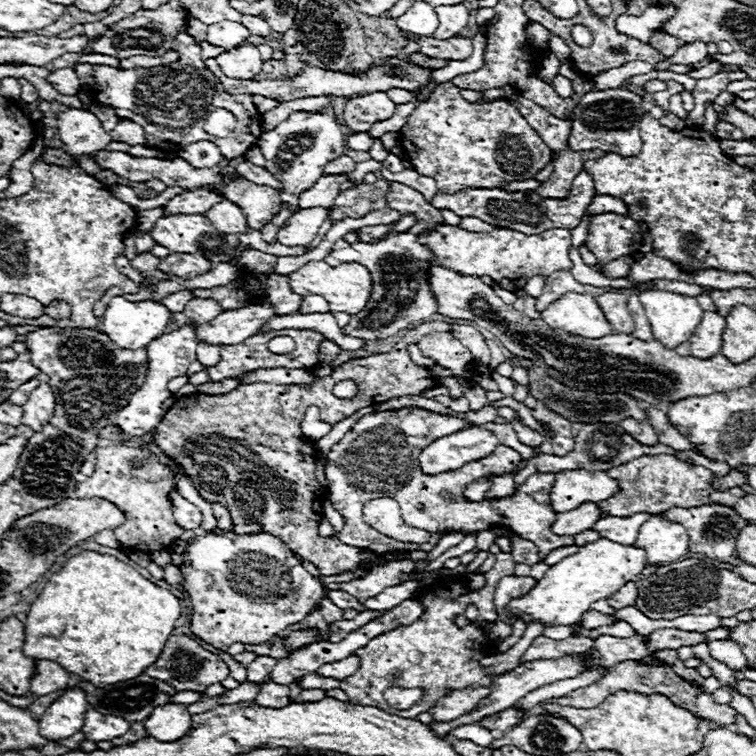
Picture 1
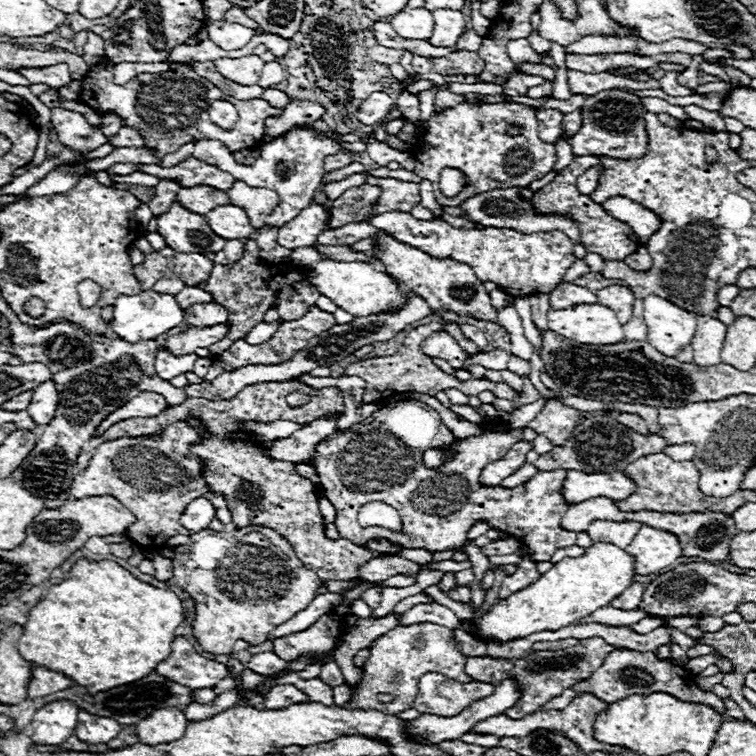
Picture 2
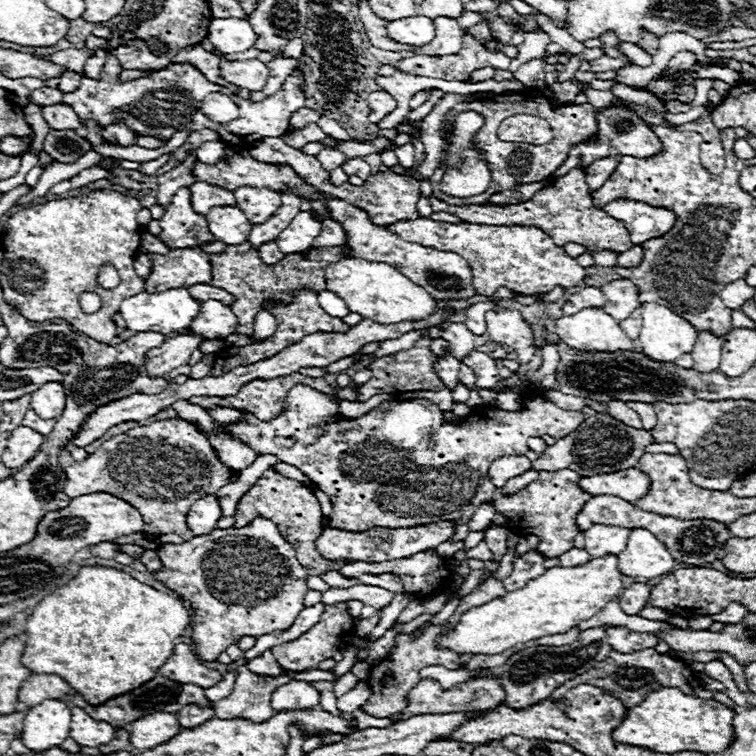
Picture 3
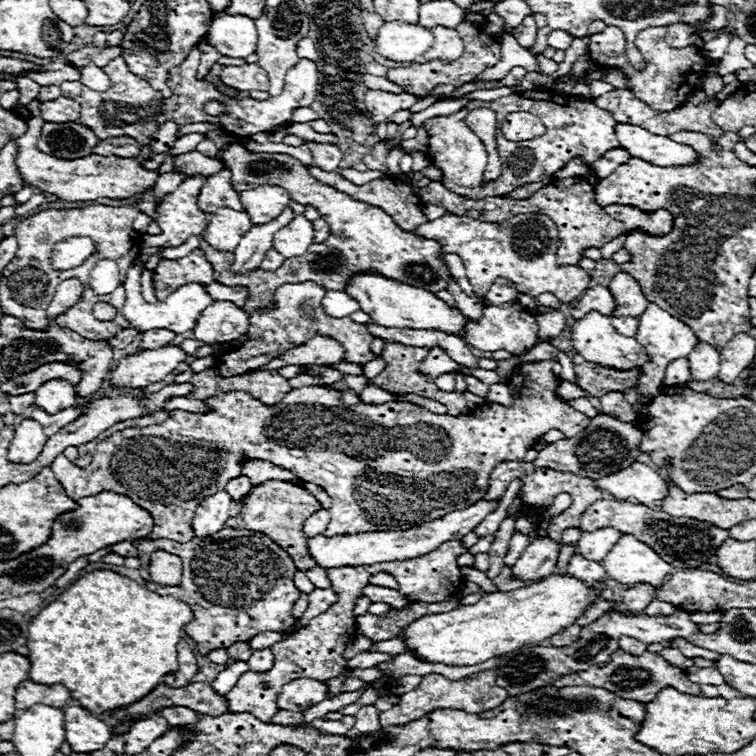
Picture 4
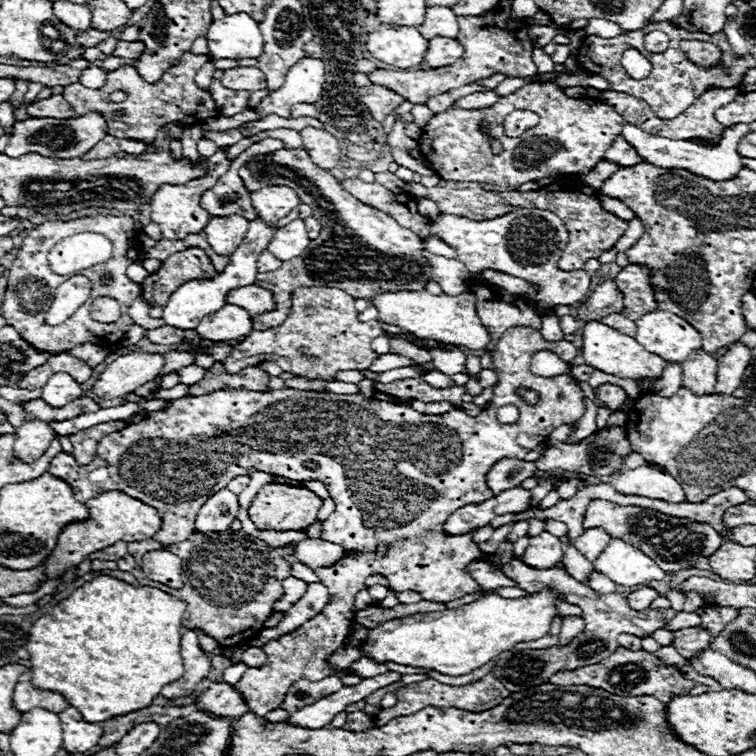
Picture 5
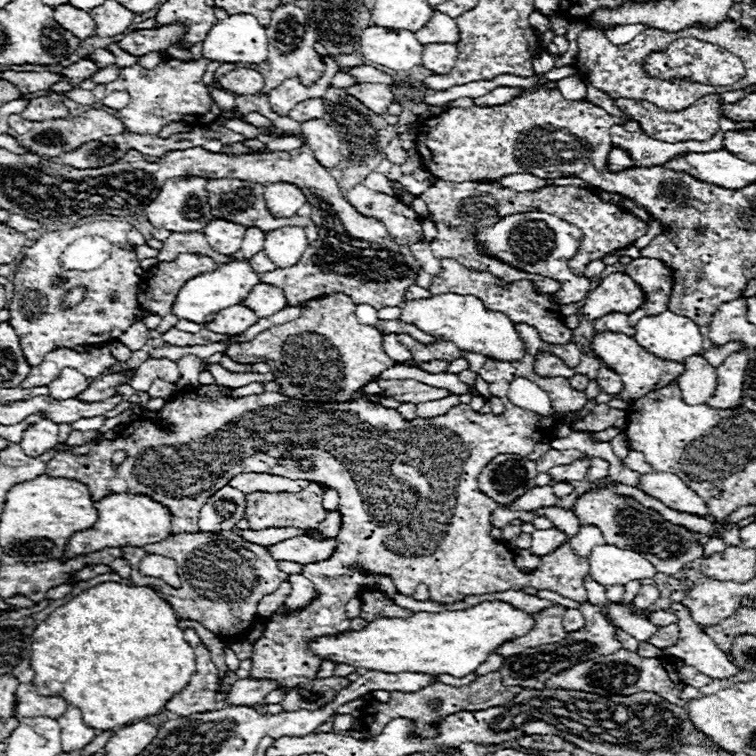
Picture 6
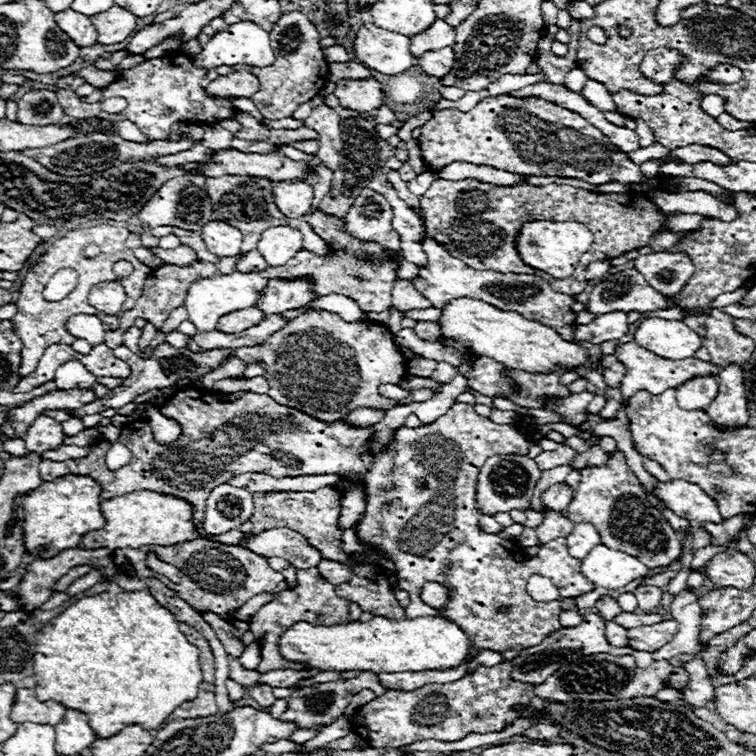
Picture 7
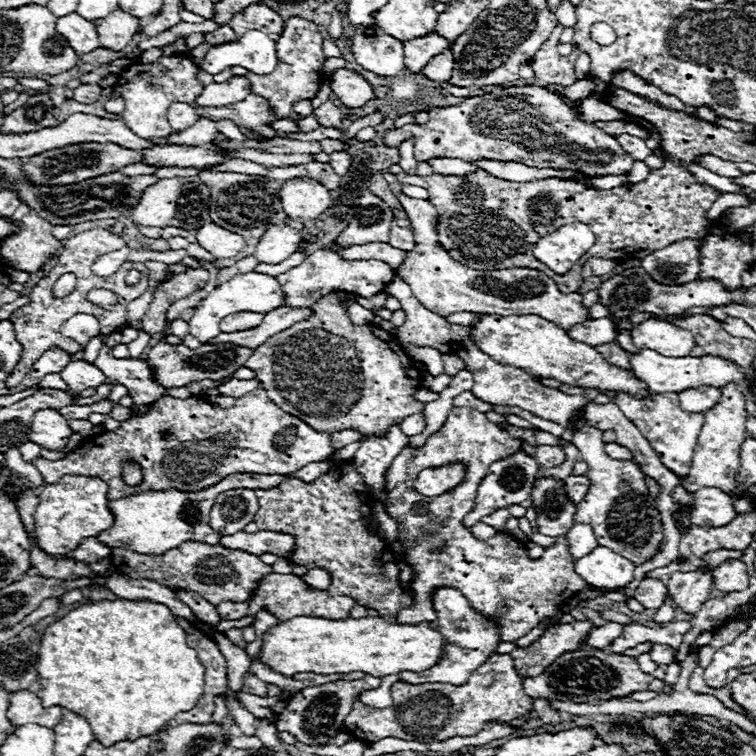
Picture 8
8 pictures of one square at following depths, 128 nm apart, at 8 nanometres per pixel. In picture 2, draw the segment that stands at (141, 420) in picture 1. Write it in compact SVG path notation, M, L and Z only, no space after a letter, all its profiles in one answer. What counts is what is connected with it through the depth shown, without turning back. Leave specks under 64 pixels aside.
M158 348L156 352L156 362L154 362L154 368L158 372L158 376L162 380L170 380L172 376L178 376L178 374L186 374L194 368L194 362L198 360L196 354L184 354L184 356L172 356L166 348Z

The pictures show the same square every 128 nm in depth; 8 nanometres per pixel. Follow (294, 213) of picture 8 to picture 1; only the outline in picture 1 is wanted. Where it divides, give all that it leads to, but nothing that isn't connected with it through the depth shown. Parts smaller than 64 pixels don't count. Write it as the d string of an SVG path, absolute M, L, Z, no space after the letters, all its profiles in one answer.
M238 178L230 182L222 194L228 200L234 200L238 204L250 224L250 230L260 230L264 224L268 224L278 212L280 212L280 194L278 190L270 186L254 184L246 178Z

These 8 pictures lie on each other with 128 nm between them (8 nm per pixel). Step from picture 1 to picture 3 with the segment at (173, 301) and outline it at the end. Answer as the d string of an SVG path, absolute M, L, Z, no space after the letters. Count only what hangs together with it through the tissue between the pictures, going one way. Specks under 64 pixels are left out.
M194 284L194 286L190 286L188 288L188 292L190 292L190 296L194 298L194 300L198 300L198 302L202 302L202 300L222 300L224 304L232 304L234 302L234 298L228 294L228 292L222 292L222 288L214 288L214 286L210 286L210 284Z

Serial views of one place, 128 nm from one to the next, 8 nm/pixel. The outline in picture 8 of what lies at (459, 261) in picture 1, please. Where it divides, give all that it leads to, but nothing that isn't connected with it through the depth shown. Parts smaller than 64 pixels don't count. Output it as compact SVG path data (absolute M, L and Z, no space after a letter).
M582 222L566 224L542 236L532 254L556 274L566 274L574 262L594 246L594 234Z

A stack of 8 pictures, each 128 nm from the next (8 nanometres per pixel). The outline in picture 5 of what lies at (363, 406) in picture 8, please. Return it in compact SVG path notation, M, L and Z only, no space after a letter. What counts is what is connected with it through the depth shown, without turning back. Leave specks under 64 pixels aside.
M304 286L292 294L292 308L288 318L268 330L252 330L228 356L224 366L230 366L230 360L242 360L258 354L276 354L284 358L282 370L298 374L302 378L332 380L338 370L366 370L378 358L370 348L376 336L382 336L384 330L378 320L358 322L354 310L354 298L338 288L328 286Z

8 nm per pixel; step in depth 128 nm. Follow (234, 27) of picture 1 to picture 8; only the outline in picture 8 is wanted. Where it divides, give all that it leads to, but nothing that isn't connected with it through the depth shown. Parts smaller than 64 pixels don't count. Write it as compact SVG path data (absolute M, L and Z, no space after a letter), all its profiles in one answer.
M248 30L242 38L234 42L222 42L212 46L200 68L208 74L218 74L232 66L242 66L254 74L270 74L278 64L276 42L260 30Z

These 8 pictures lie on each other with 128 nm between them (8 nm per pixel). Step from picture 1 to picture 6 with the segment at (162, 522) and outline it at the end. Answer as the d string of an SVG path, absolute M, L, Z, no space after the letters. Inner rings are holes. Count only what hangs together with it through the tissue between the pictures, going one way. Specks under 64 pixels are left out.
M514 324L518 336L524 342L526 354L518 362L502 362L496 358L488 358L480 368L480 376L489 384L489 390L498 396L504 404L502 414L478 414L472 408L458 404L450 408L446 414L436 418L416 418L406 420L398 410L384 408L380 404L370 402L366 396L354 398L350 402L302 402L290 396L282 396L280 392L264 392L256 396L218 396L204 398L194 392L184 392L176 398L166 400L164 408L158 410L158 420L174 426L172 432L164 432L152 420L134 420L128 424L116 440L100 440L88 454L72 454L60 450L48 464L46 474L54 478L70 478L82 482L90 490L92 500L100 500L106 494L144 494L152 500L158 500L164 508L168 508L172 516L172 534L180 532L198 532L198 514L202 504L218 492L218 488L226 486L240 472L262 472L284 476L292 480L310 480L318 482L326 488L332 488L340 496L338 512L342 516L340 532L336 536L336 552L326 562L306 564L302 566L302 574L314 582L318 588L318 598L302 612L284 618L284 606L268 620L262 638L254 642L252 656L252 680L276 680L278 690L290 692L294 686L304 684L306 680L314 680L322 658L318 658L310 648L310 640L328 634L342 634L350 630L350 620L346 618L346 604L356 598L358 590L362 590L364 576L368 574L386 574L392 578L396 590L404 596L412 596L418 584L428 586L428 594L432 602L450 604L462 600L472 594L500 592L500 590L522 590L522 586L536 589L554 590L562 596L586 600L586 588L582 578L588 574L587 558L573 553L568 541L560 548L542 558L538 572L524 574L514 568L514 550L506 544L490 538L490 516L494 510L494 500L480 492L478 476L482 468L498 454L520 454L527 456L540 440L548 440L554 436L558 418L540 416L530 410L522 410L514 406L506 398L508 384L518 378L528 378L544 392L550 394L552 410L556 414L576 412L586 406L586 394L574 390L568 378L540 378L534 374L534 354L538 350L548 350L560 356L564 362L580 362L582 352L574 342L568 344L550 344L540 338L536 328L528 324ZM124 450L126 460L120 466L112 464L112 452Z

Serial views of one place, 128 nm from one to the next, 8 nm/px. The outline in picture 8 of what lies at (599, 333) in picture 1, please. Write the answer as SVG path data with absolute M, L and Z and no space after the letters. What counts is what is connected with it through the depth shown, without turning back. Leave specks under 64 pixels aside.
M640 350L638 354L630 354L630 364L632 364L632 374L646 382L646 386L650 388L650 392L654 394L664 394L664 392L682 392L688 388L698 388L698 386L716 386L722 388L728 382L740 382L742 380L742 372L736 364L732 364L730 360L718 358L718 356L702 356L702 358L694 358L694 356L686 356L686 358L668 358L668 356L660 356L654 350Z

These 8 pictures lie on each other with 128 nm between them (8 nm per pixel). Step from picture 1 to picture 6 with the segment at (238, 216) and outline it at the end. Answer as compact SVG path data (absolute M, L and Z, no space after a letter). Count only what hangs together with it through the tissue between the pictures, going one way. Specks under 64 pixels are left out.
M214 218L210 224L206 224L202 234L206 236L206 240L208 240L208 244L212 246L214 252L224 254L224 256L232 256L242 246L242 238L246 234L246 226L234 224L230 220Z

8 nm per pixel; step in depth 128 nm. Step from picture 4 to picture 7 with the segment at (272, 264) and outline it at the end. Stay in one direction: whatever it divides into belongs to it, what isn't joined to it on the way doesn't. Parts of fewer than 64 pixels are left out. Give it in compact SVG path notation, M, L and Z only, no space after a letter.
M254 248L250 250L238 264L236 264L236 270L242 270L242 272L262 272L266 270L268 264L264 260L264 256Z

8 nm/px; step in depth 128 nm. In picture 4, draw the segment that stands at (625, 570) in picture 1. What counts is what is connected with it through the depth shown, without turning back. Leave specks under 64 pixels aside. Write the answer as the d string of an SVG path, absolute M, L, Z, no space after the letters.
M552 574L512 592L490 592L472 606L424 616L412 622L402 636L408 638L410 650L416 650L426 662L442 662L446 666L480 664L526 644L542 644L546 638L568 628L586 608L594 606L590 592L602 590L602 584L588 584L568 574Z

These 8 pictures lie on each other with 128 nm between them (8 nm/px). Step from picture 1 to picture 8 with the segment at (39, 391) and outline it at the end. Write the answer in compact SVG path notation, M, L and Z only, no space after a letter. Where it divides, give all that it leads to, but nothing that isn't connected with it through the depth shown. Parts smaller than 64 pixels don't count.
M72 360L62 372L62 380L68 384L72 392L82 392L86 388L98 388L106 382L106 376L94 368L94 364L88 364L84 360Z

